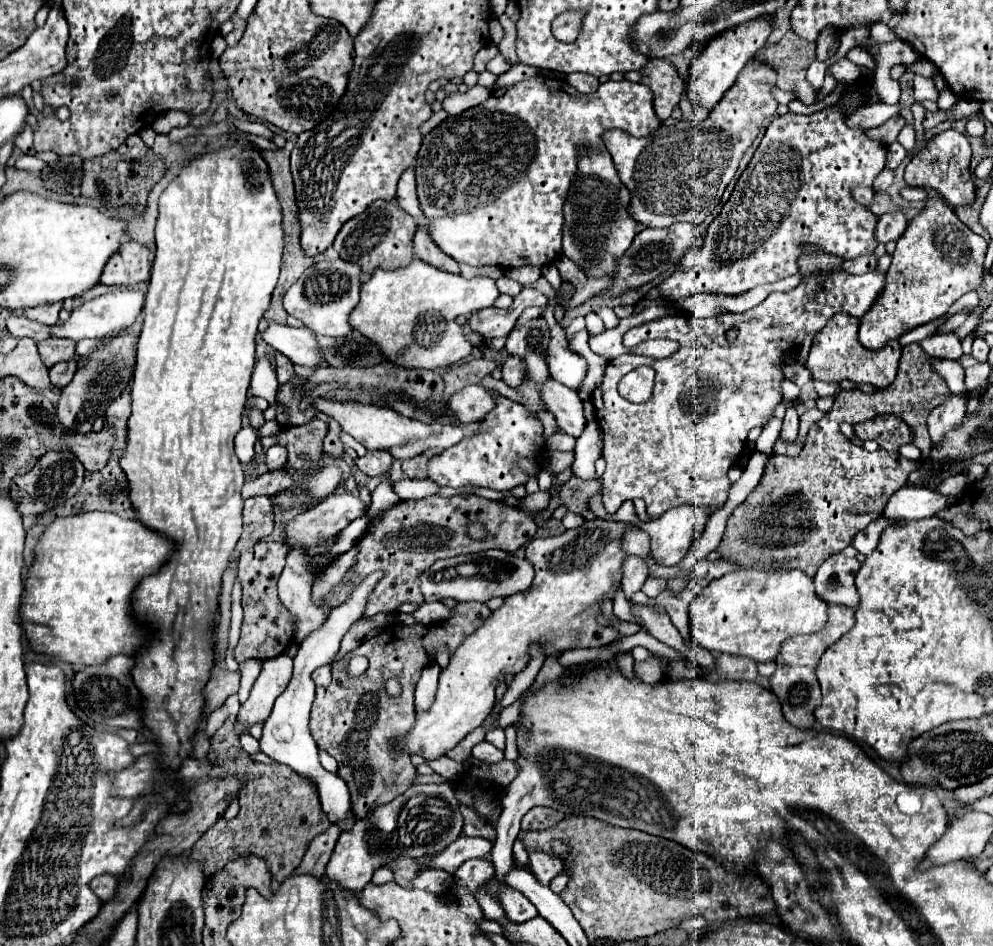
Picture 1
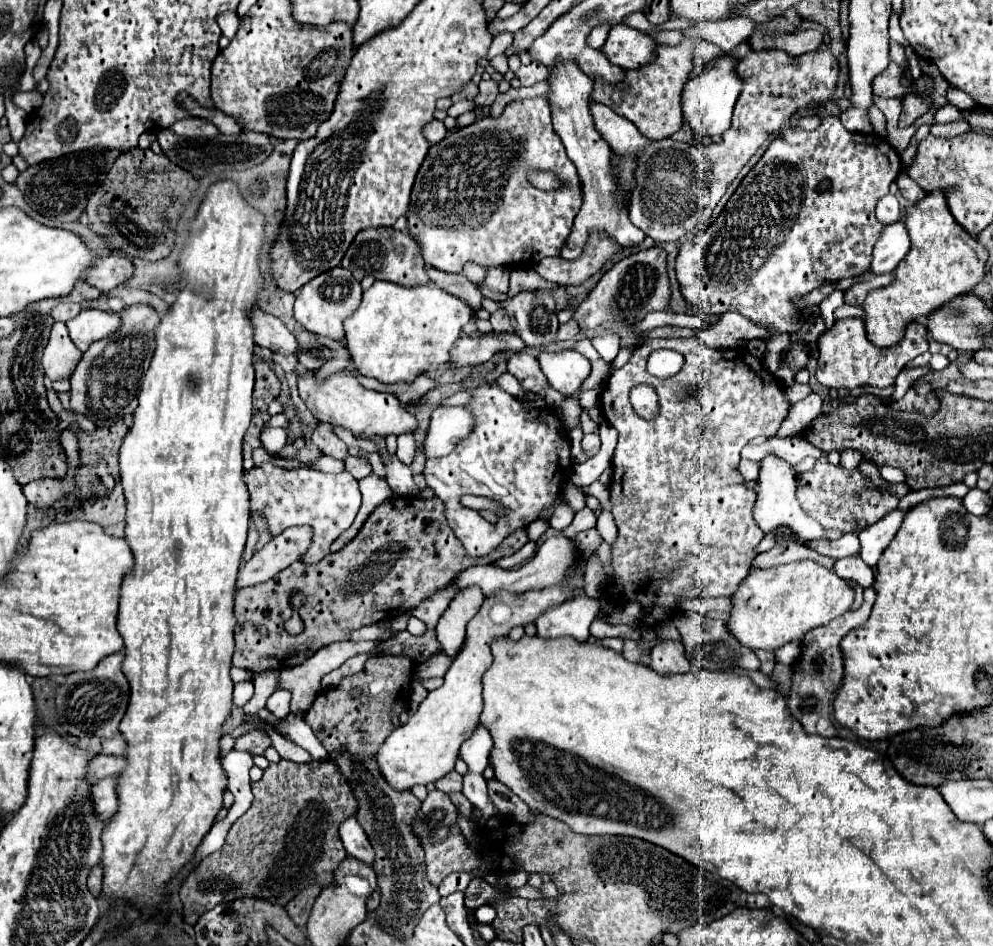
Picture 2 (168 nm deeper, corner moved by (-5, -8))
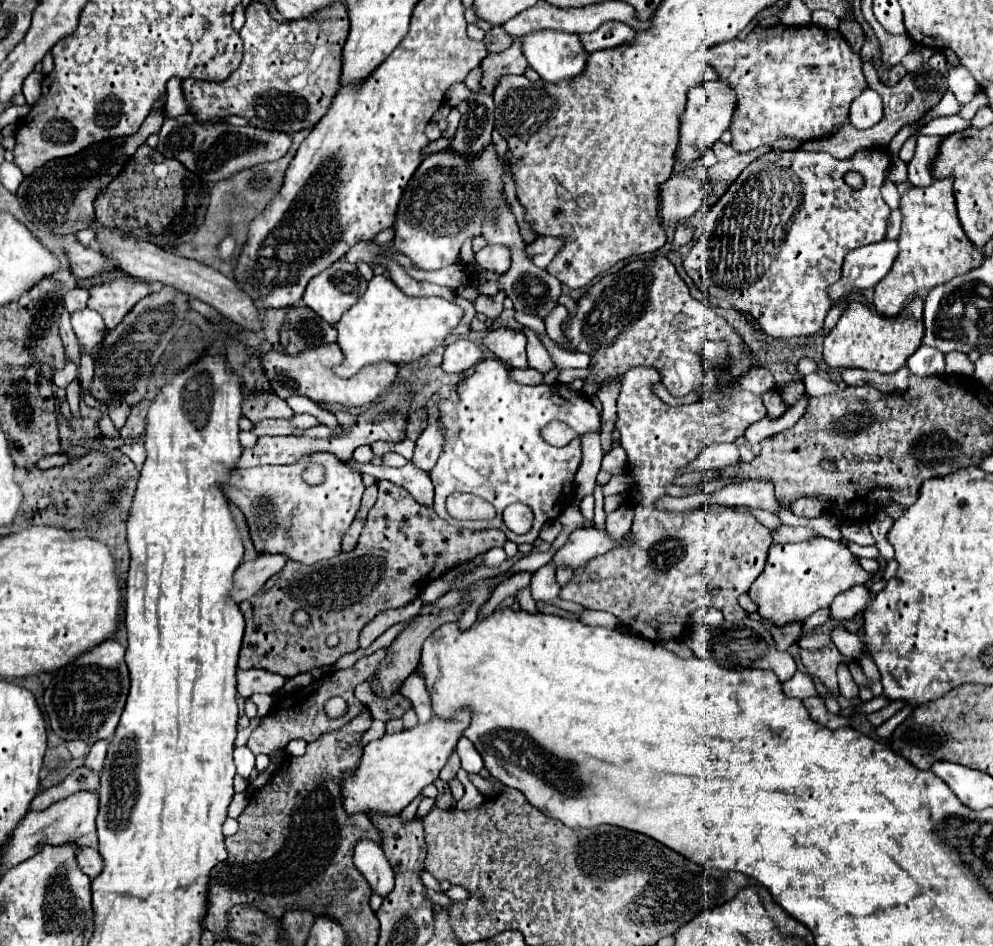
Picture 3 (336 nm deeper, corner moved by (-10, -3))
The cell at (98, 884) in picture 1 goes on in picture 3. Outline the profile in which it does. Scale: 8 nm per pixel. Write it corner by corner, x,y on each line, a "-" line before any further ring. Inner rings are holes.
80,848
80,852
76,854
76,862
90,878
96,878
102,872
102,858
94,848

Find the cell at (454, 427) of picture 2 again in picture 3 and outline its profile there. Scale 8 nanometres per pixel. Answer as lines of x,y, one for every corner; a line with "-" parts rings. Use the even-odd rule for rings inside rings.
430,420
428,428
416,440
412,464
424,472
430,472
436,466
440,450
442,450
442,432
438,426
438,420

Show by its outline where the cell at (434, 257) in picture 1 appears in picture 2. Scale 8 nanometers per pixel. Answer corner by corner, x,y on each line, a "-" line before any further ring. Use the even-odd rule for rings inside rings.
427,267
427,275
437,287
465,299
475,311
481,307
481,299
483,299
481,291
463,273
445,273
445,271
437,271
435,267

